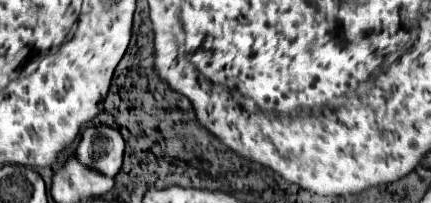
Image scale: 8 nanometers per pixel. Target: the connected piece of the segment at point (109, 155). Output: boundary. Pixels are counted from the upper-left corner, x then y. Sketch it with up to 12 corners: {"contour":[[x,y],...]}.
{"contour":[[110,126],[82,132],[76,156],[106,176],[122,166],[122,136]]}

